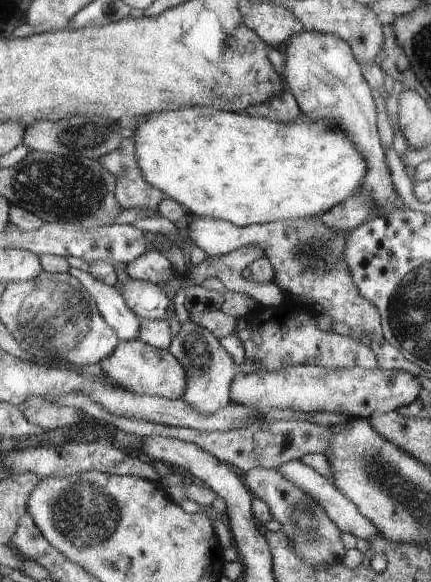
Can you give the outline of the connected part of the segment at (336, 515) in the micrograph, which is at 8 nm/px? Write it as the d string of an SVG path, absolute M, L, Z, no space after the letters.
M299 460L285 462L275 469L293 481L301 491L308 494L309 498L313 498L318 504L321 504L325 513L328 514L329 519L333 520L333 523L341 529L342 532L350 533L354 535L356 539L366 540L376 535L377 531L375 526L366 517L363 517L363 515L359 513L357 506L352 501L349 501L338 489L335 489L331 481L326 477L320 476L316 471L313 471L313 469L307 467Z

